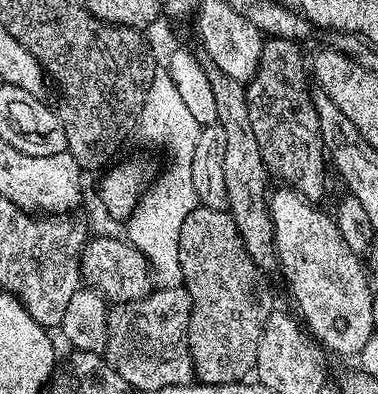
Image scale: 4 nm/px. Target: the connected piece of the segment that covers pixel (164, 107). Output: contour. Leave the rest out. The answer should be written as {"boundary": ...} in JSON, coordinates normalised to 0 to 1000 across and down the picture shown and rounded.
{"boundary":[[[439,178],[399,190],[389,228],[389,254],[378,259],[365,312],[365,340],[397,365],[434,371],[450,401],[450,421],[389,485],[368,500],[347,546],[336,553],[331,607],[376,640],[402,680],[405,703],[423,723],[434,706],[484,713],[479,673],[471,670],[474,591],[481,566],[503,538],[526,520],[521,487],[503,457],[503,414],[513,396],[513,371],[529,343],[532,320],[495,279],[474,241],[458,198]]]}

